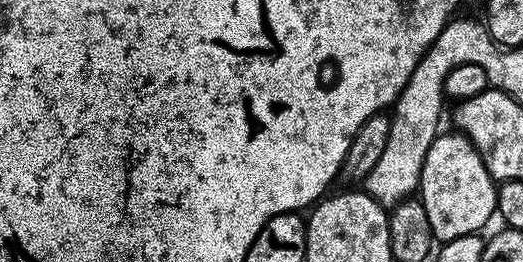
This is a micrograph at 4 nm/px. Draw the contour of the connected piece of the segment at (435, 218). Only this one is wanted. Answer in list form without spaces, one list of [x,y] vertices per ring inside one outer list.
[[[440,133],[433,145],[429,145],[417,192],[425,205],[425,213],[429,213],[431,234],[439,241],[482,232],[482,227],[497,211],[497,184],[485,169],[483,158],[462,133],[454,134]]]

